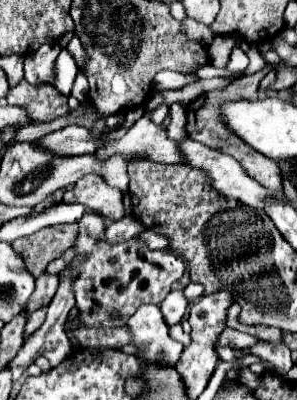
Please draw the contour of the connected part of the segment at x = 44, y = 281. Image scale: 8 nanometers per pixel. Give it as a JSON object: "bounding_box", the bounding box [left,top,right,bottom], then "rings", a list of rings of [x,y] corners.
{"bounding_box":[27,271,57,313],"rings":[[[45,271],[43,275],[37,277],[37,289],[35,289],[35,293],[31,295],[31,299],[27,303],[27,311],[31,313],[31,311],[47,305],[53,299],[55,291],[57,291],[57,275],[49,275]]]}

